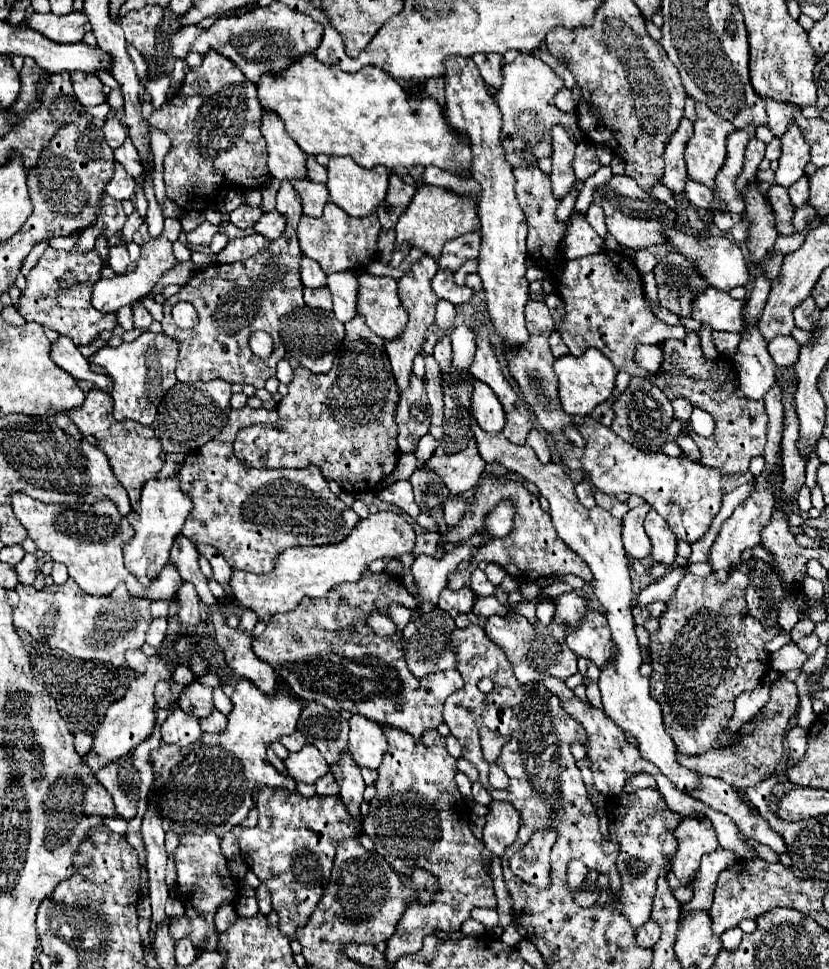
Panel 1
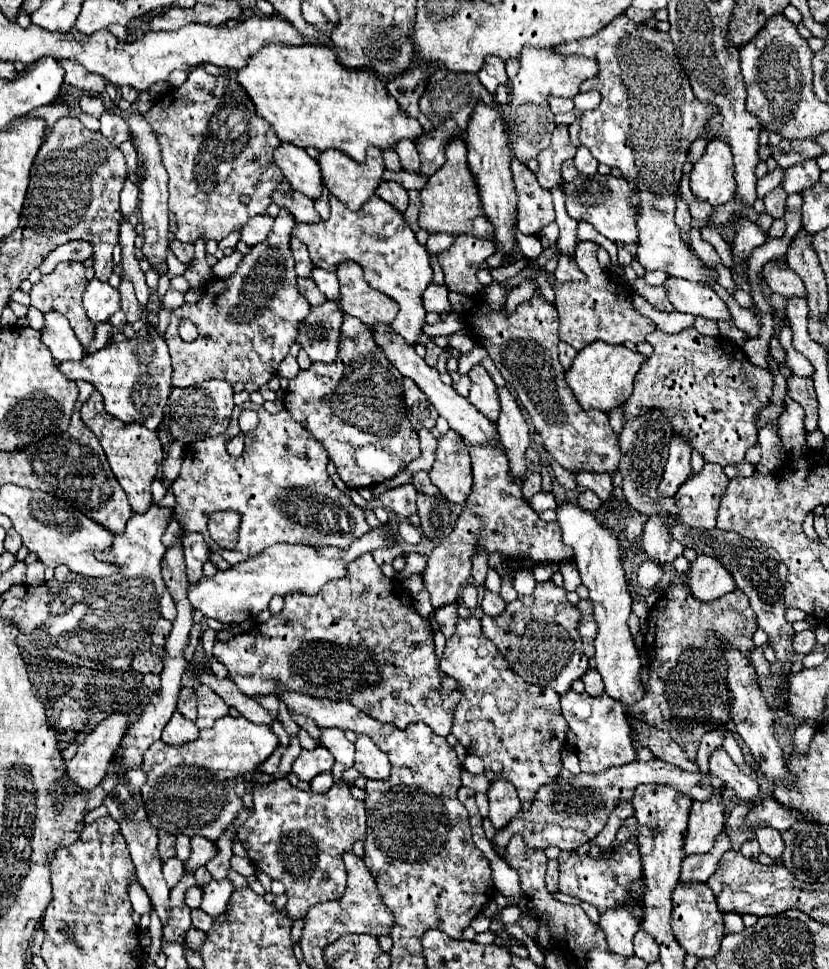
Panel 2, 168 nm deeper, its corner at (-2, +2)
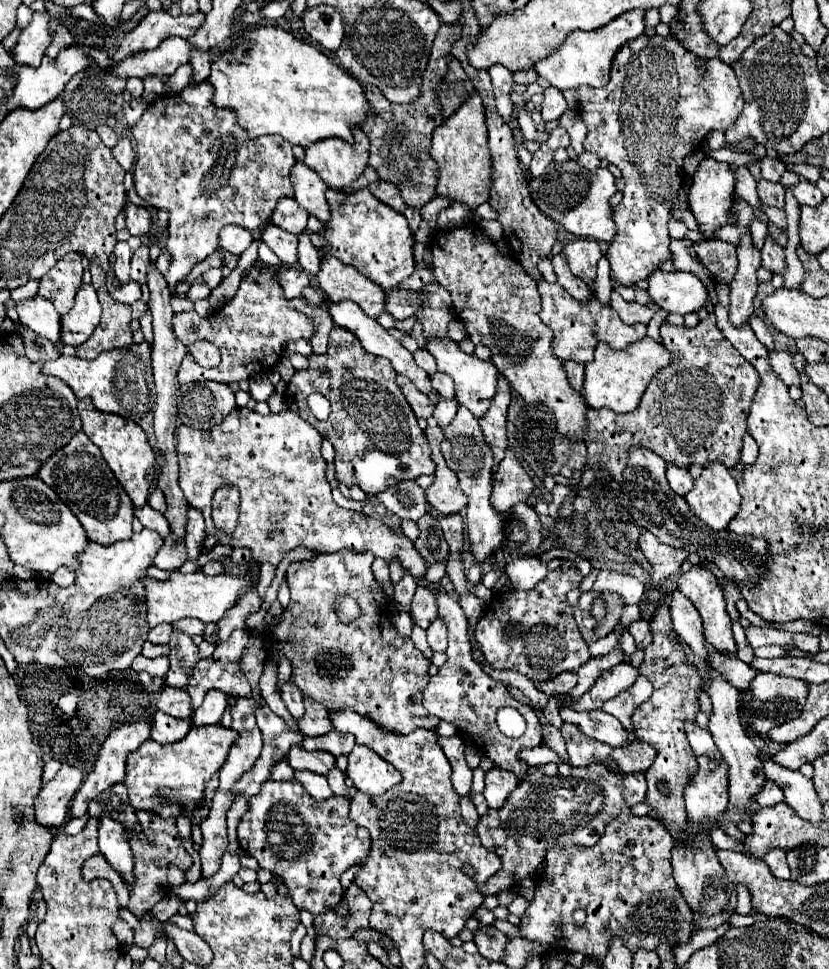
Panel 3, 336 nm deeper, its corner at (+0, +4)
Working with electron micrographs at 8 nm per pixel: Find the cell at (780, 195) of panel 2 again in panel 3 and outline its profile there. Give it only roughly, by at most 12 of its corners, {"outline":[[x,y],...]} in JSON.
{"outline":[[757,182],[759,198],[765,206],[785,206],[783,184]]}

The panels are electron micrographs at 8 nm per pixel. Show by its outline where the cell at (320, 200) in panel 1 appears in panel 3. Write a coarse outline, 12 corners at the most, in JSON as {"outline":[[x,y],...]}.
{"outline":[[279,198],[271,220],[285,232],[301,234],[309,214],[293,198]]}

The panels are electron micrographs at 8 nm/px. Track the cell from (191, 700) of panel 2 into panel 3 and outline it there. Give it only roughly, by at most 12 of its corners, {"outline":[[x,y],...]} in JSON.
{"outline":[[165,686],[155,702],[159,712],[191,718],[185,690]]}

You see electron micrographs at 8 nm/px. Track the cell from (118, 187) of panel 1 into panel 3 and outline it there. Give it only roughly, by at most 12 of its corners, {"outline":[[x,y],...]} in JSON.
{"outline":[[127,202],[125,220],[131,236],[151,232],[153,218],[145,208]]}

